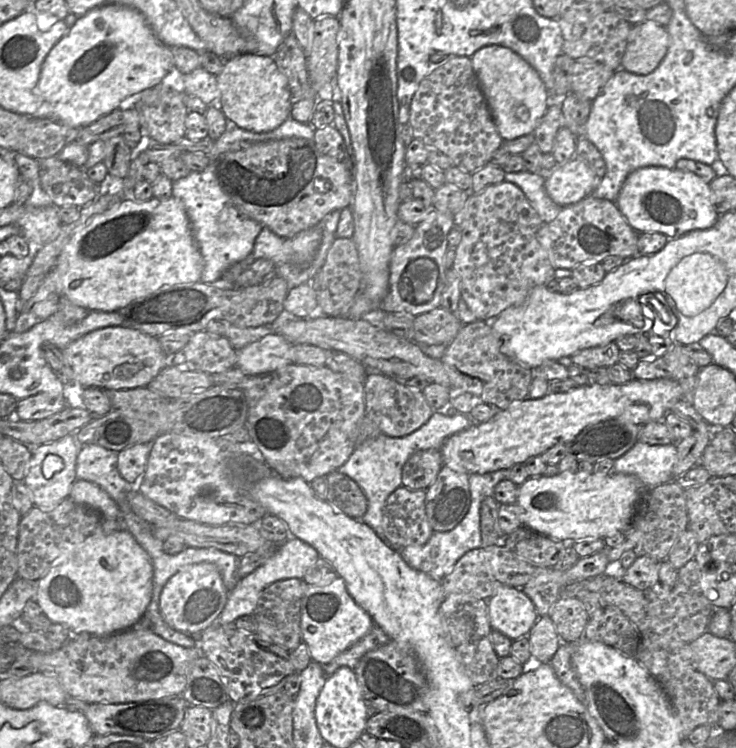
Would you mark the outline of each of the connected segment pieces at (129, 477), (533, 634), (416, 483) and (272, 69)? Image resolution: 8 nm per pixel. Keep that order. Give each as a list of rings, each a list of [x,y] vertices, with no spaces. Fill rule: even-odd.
[[[150,443],[135,444],[119,451],[117,469],[122,478],[137,485],[145,473],[149,453]]]
[[[550,616],[538,617],[527,637],[530,653],[542,663],[550,663],[561,644],[561,640]]]
[[[419,450],[413,453],[402,467],[402,486],[412,490],[426,490],[443,467],[440,450]]]
[[[245,53],[225,59],[217,83],[219,108],[230,123],[244,130],[270,132],[290,117],[292,95],[288,81],[272,56]]]

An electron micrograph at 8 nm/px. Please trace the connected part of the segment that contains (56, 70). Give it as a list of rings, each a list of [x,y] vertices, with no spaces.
[[[106,4],[96,7],[85,15],[80,16],[76,23],[70,28],[69,32],[51,49],[43,63],[38,88],[44,101],[53,108],[52,118],[56,118],[65,125],[73,128],[83,128],[118,109],[120,103],[127,97],[160,84],[163,77],[168,75],[173,67],[173,56],[170,47],[157,38],[145,17],[139,11],[121,4]]]

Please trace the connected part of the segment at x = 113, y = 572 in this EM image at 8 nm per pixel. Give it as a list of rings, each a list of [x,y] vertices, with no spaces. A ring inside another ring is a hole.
[[[125,529],[110,534],[93,535],[78,546],[69,546],[55,560],[46,574],[37,580],[35,601],[53,623],[65,625],[72,635],[111,636],[138,624],[151,601],[153,565],[148,553]]]

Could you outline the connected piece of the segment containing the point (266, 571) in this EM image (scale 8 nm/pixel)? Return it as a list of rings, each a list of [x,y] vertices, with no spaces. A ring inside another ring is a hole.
[[[290,534],[287,540],[276,545],[274,552],[261,566],[238,580],[235,587],[228,593],[227,602],[222,612],[209,629],[216,629],[222,625],[234,623],[239,617],[244,615],[252,615],[262,591],[267,586],[290,578],[303,579],[306,571],[319,557],[317,550],[310,544]]]

